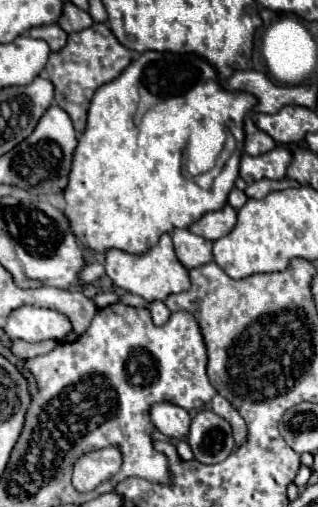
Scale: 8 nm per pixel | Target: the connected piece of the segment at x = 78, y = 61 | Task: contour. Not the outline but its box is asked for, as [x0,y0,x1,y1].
[46,23,132,133]

